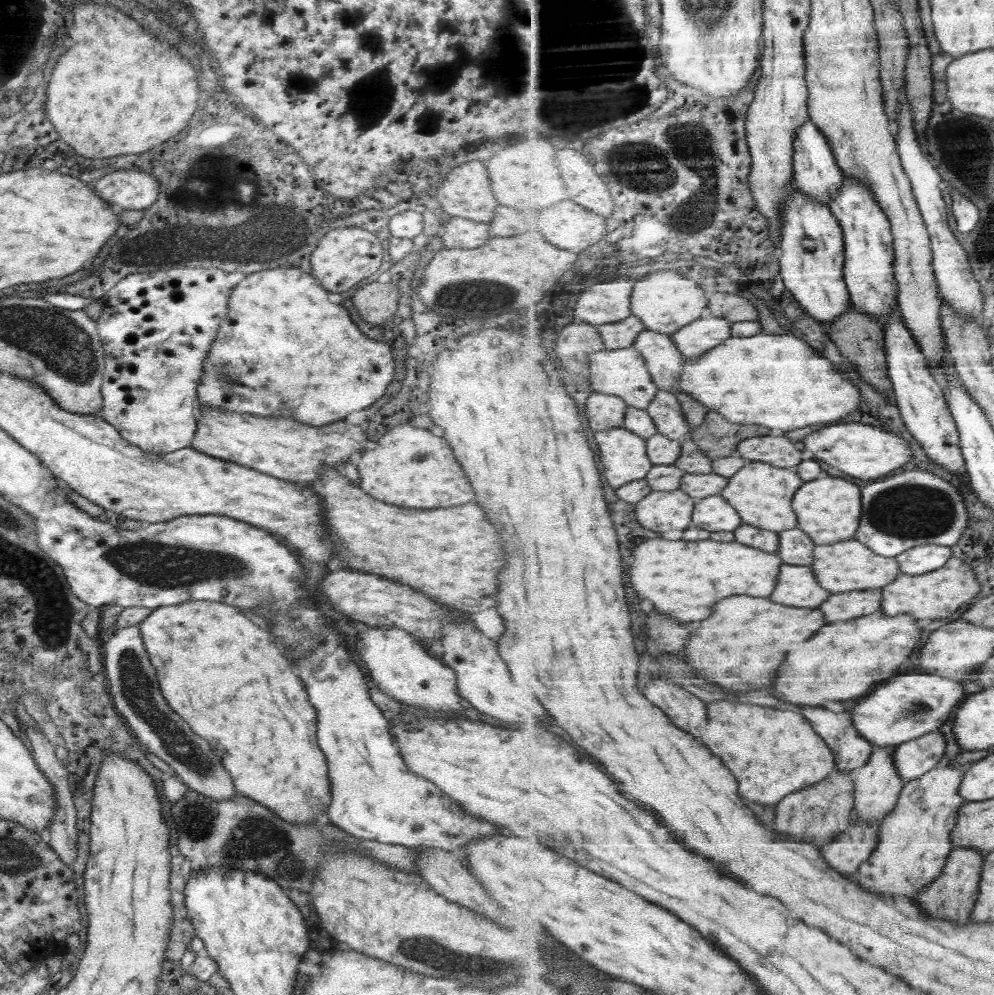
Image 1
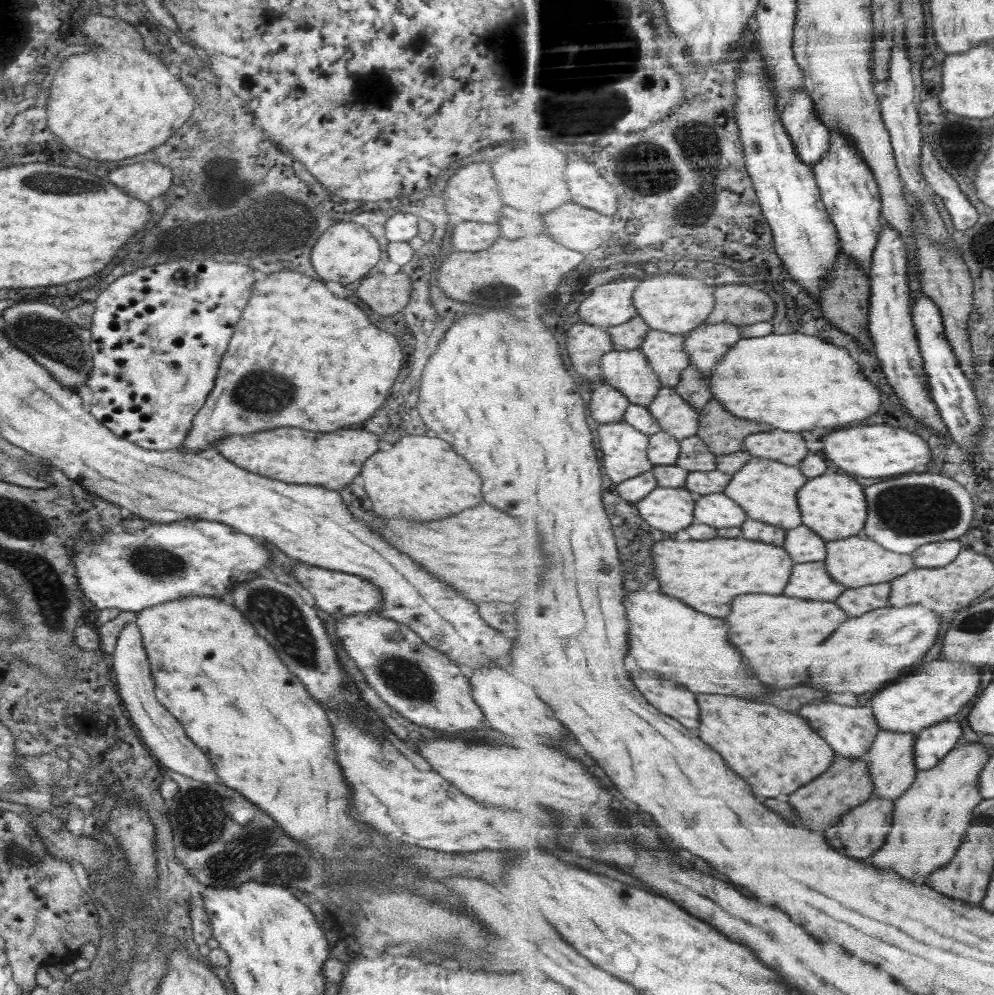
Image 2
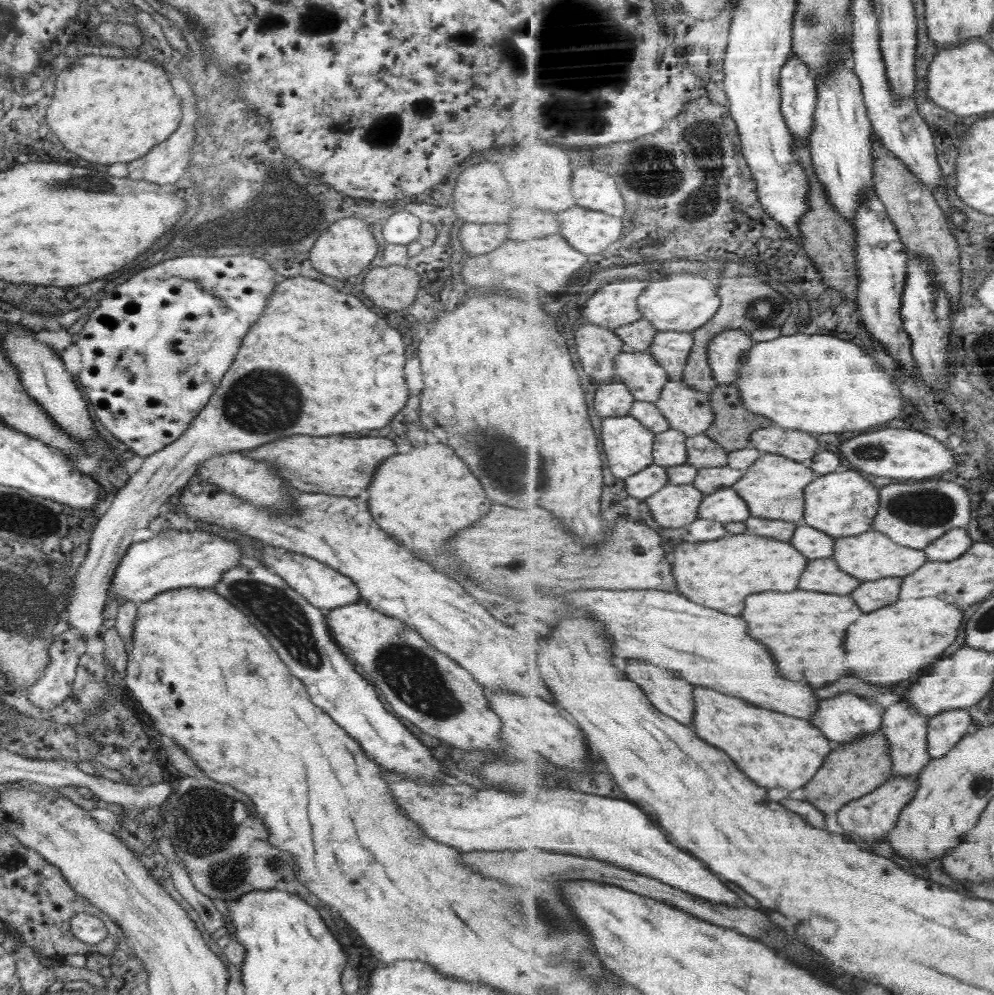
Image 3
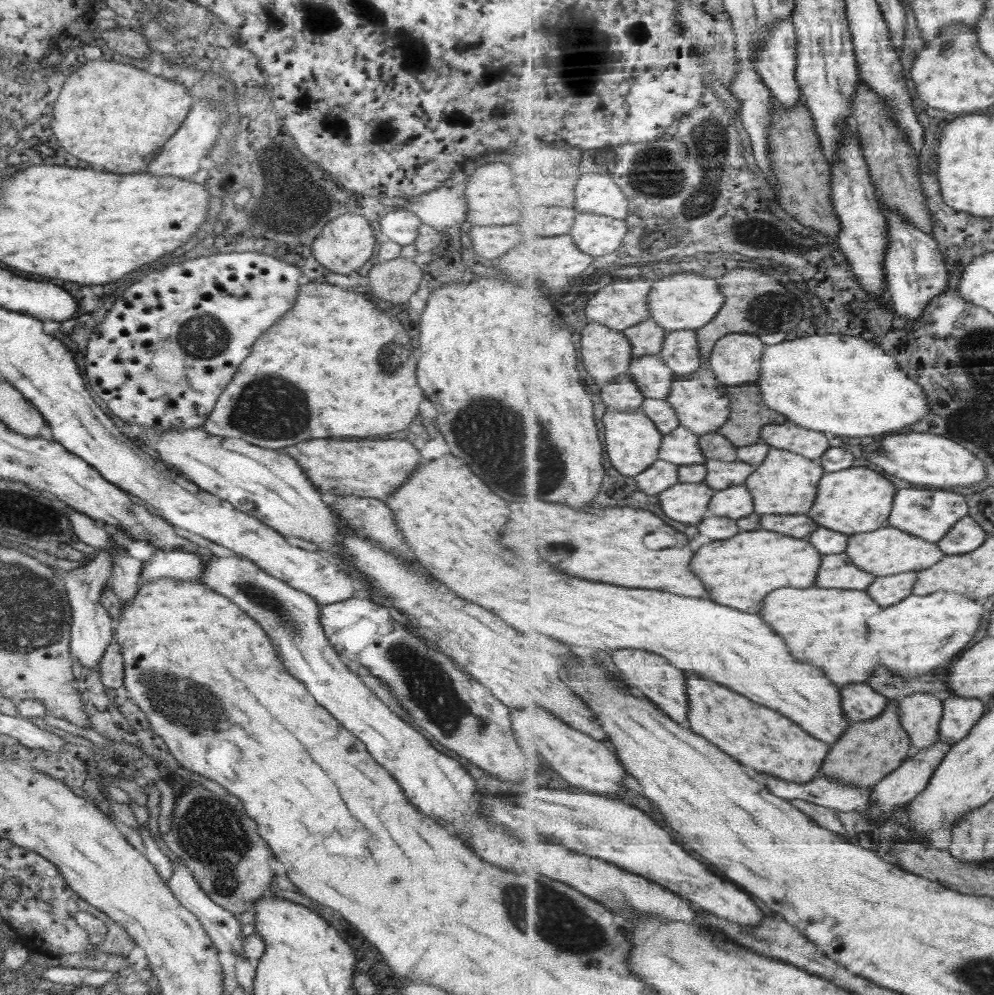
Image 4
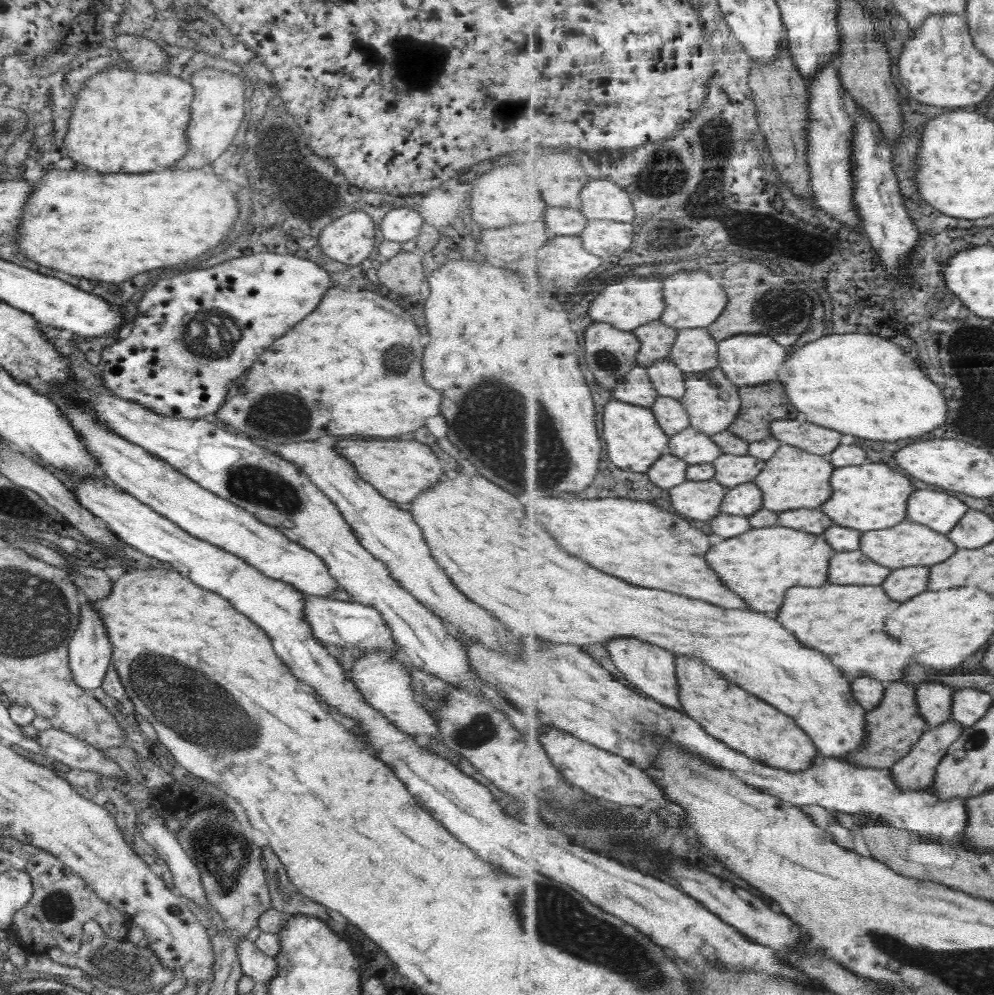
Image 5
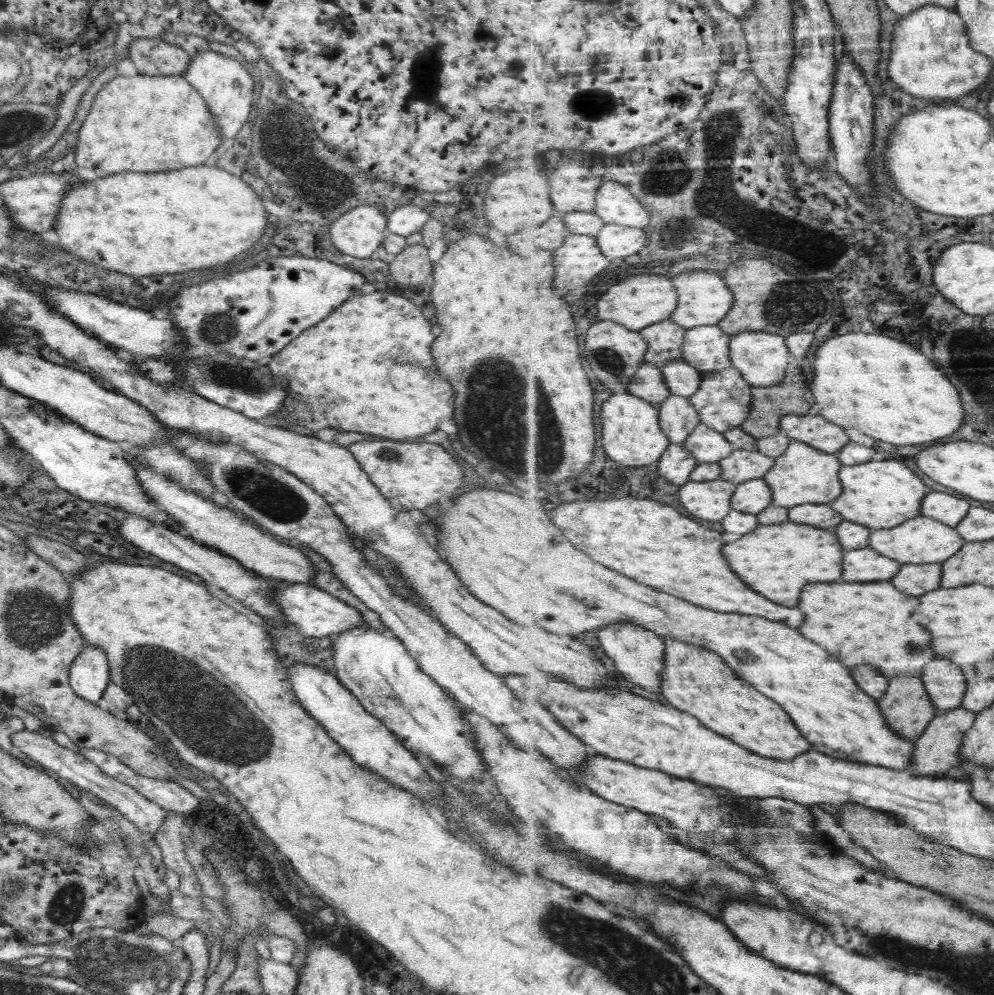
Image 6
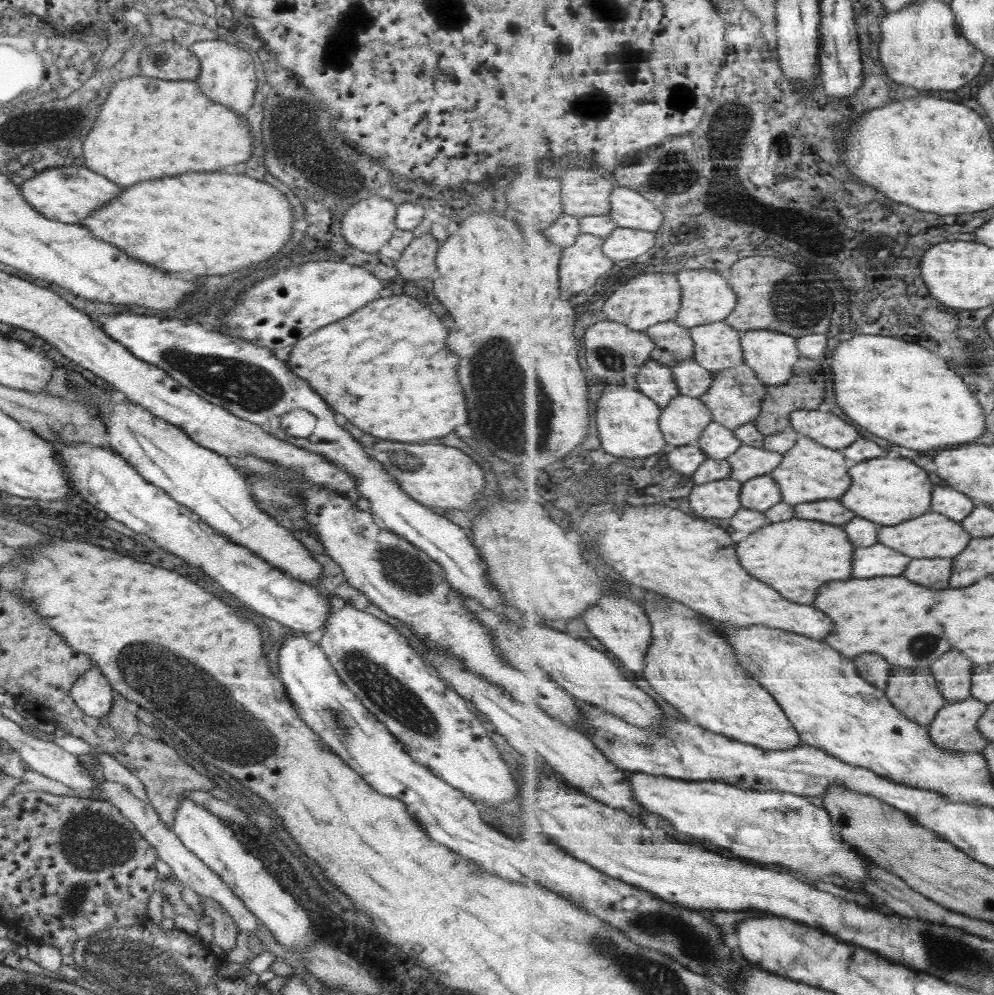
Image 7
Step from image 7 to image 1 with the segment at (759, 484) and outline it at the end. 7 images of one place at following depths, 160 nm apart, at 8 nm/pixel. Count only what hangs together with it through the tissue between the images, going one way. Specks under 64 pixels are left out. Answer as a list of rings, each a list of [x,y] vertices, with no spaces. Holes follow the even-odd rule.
[[[721,494],[698,501],[694,524],[710,532],[735,532],[745,522],[739,509]]]

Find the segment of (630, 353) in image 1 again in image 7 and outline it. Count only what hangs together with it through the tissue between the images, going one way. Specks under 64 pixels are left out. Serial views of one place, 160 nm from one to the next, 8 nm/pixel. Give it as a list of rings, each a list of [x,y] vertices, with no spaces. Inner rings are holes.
[[[688,359],[675,366],[675,377],[682,395],[701,398],[711,390],[717,372],[704,368],[696,359]]]

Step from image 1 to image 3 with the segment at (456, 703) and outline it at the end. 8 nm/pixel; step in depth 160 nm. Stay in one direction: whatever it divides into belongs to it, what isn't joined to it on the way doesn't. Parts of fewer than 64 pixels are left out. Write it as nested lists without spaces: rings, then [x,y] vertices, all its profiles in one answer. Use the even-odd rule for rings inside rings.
[[[360,600],[325,616],[341,652],[364,668],[366,678],[382,692],[390,708],[422,732],[464,750],[498,752],[500,718],[489,707],[486,689],[454,660],[429,645],[412,627]]]

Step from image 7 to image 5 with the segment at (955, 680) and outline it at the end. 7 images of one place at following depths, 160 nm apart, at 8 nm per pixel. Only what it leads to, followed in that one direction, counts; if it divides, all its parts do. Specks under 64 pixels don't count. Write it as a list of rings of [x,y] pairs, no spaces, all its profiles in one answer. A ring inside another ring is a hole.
[[[928,681],[919,686],[918,701],[929,728],[938,728],[953,719],[958,689],[944,682]]]

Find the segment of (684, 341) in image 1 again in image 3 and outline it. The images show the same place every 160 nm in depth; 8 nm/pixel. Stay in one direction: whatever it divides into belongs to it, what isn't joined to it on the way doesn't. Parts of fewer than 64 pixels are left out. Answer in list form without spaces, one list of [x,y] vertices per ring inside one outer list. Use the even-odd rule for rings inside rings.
[[[728,330],[712,340],[709,344],[710,364],[720,385],[737,382],[756,343],[744,330]]]

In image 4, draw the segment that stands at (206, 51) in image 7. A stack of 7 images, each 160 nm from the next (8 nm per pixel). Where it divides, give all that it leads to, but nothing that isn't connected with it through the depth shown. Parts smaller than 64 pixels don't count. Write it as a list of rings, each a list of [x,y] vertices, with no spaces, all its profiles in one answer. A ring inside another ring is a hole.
[[[200,100],[192,105],[190,112],[180,128],[164,143],[160,152],[140,170],[141,173],[152,174],[153,176],[174,176],[178,179],[194,178],[192,174],[200,172],[200,160],[209,156],[211,148],[218,136],[220,136],[220,122],[224,122],[222,112],[214,110],[216,106],[210,106],[206,100]]]

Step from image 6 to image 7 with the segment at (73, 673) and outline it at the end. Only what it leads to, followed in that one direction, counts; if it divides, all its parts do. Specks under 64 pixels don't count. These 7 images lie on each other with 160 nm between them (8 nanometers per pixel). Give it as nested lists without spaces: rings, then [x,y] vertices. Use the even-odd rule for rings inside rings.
[[[96,666],[78,677],[70,693],[78,708],[93,719],[105,718],[114,703],[114,690]]]

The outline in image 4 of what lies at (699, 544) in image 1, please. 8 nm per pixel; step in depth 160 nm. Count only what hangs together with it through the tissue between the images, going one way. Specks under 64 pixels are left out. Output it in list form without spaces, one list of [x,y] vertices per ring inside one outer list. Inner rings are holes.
[[[766,530],[741,532],[722,542],[712,542],[696,552],[692,568],[708,584],[711,599],[718,604],[744,608],[744,612],[760,612],[764,598],[784,586],[810,588],[816,586],[825,555],[810,540]]]

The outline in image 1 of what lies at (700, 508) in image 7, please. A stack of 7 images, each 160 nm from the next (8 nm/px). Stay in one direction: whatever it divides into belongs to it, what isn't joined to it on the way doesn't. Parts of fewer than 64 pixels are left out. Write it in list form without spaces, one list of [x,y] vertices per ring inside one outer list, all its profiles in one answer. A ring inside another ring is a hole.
[[[681,488],[672,492],[654,491],[637,504],[641,527],[656,532],[687,531],[695,520],[698,500]]]

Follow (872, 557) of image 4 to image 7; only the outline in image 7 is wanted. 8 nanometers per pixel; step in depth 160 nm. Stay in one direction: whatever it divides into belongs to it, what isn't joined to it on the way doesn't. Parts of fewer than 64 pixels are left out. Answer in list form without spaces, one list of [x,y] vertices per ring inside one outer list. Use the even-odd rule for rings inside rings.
[[[930,510],[920,518],[909,520],[896,526],[885,526],[879,532],[880,543],[887,544],[914,559],[920,558],[956,558],[970,546],[974,540],[972,533],[963,527],[960,521],[952,520],[947,514]]]

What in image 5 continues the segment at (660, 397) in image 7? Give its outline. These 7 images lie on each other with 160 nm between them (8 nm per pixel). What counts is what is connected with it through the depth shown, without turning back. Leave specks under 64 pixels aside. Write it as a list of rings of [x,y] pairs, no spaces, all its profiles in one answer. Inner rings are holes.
[[[640,364],[627,376],[624,384],[610,392],[612,399],[623,400],[630,404],[651,406],[661,397],[659,389],[655,387],[655,381],[651,379],[651,373],[647,366]]]

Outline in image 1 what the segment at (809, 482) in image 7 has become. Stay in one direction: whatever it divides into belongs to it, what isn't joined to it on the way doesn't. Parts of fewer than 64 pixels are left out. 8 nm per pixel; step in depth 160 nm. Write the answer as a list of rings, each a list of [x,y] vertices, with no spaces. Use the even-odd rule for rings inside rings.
[[[748,462],[721,495],[739,509],[745,523],[783,533],[799,526],[799,513],[795,511],[794,502],[796,494],[806,483],[794,467],[780,468],[768,462]]]

